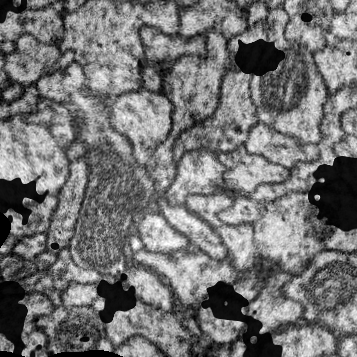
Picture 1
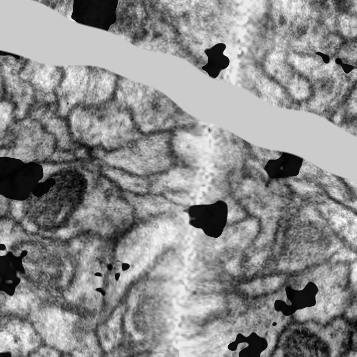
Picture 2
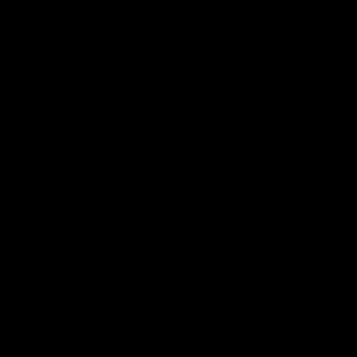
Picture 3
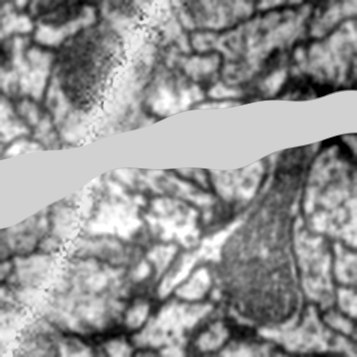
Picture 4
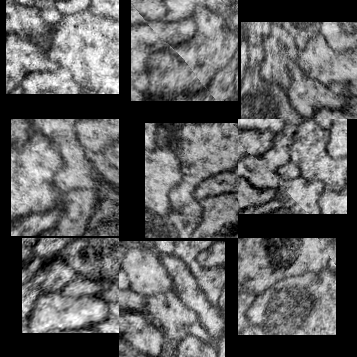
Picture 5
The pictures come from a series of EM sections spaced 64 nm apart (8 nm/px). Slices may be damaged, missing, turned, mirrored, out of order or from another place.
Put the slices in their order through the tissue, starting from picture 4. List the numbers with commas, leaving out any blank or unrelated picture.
4, 1, 5, 2

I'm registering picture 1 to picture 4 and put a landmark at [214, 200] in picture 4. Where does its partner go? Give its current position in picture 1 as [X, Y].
[168, 142]

